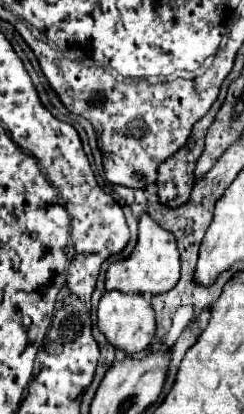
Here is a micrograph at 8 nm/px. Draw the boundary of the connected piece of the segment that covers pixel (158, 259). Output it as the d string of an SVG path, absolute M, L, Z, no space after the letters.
M143 213L139 219L139 237L137 245L125 259L113 261L107 269L105 289L117 289L125 293L163 293L177 285L179 281L179 251L177 251L177 239L173 233L157 225L149 213Z

